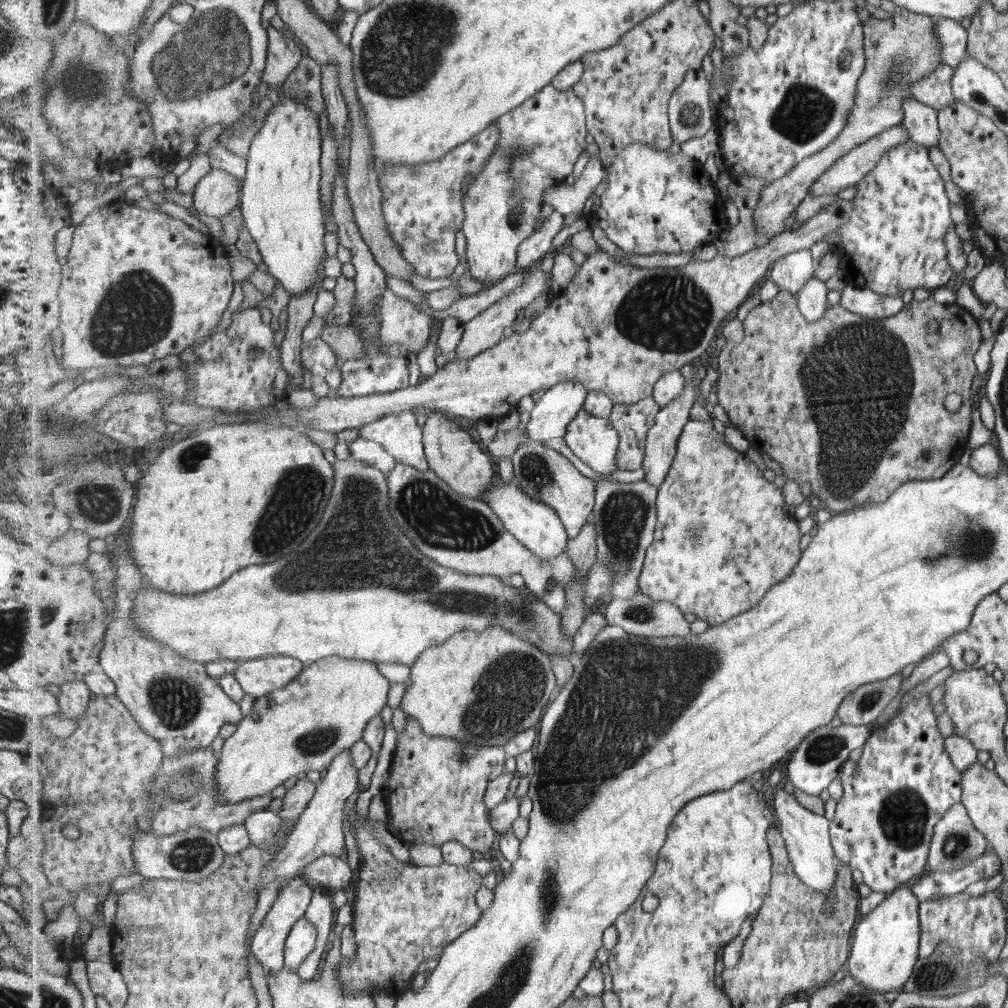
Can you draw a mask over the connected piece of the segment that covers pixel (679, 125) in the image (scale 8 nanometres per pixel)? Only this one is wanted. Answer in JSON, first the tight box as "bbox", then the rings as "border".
{"bbox":[669,70,715,142],"border":[[[692,70],[673,93],[669,103],[670,126],[677,142],[701,138],[715,123],[711,111],[709,80],[703,70]]]}

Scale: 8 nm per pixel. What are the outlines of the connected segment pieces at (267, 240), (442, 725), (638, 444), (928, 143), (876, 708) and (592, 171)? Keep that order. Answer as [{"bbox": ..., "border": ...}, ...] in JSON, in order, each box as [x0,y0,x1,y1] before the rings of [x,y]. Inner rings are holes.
[{"bbox":[241,90,327,296],"border":[[[281,90],[283,102],[277,104],[264,126],[257,132],[247,159],[243,181],[241,206],[246,228],[254,239],[258,251],[270,273],[284,289],[293,296],[307,294],[322,278],[323,262],[327,258],[325,250],[324,210],[321,200],[322,189],[322,142],[319,130],[319,114],[305,104],[293,100]]]},{"bbox":[400,625,557,746],"border":[[[493,625],[483,631],[463,629],[443,643],[424,650],[411,671],[411,686],[400,702],[409,718],[415,718],[430,736],[453,737],[474,746],[501,746],[531,728],[538,728],[547,706],[557,694],[552,657],[543,649],[515,635],[511,629]]]},{"bbox":[610,396,662,469],"border":[[[653,396],[635,404],[614,403],[610,419],[620,434],[617,469],[643,468],[648,434],[656,425],[656,418],[661,410],[662,407],[657,404]]]},{"bbox":[900,98,938,148],"border":[[[905,98],[901,102],[901,109],[904,110],[904,118],[900,124],[907,130],[909,141],[929,148],[938,146],[937,111],[913,98]]]},{"bbox":[838,674,903,726],"border":[[[893,674],[886,679],[860,686],[855,692],[845,697],[838,712],[841,722],[847,725],[870,726],[873,720],[879,716],[879,712],[885,708],[885,704],[899,691],[899,677],[901,677],[901,682],[903,682],[901,674]]]},{"bbox":[541,154,607,214],"border":[[[590,154],[582,172],[574,179],[573,185],[558,184],[545,188],[541,194],[541,203],[553,207],[561,214],[580,214],[585,202],[593,195],[593,190],[603,182],[607,166],[604,162]]]}]

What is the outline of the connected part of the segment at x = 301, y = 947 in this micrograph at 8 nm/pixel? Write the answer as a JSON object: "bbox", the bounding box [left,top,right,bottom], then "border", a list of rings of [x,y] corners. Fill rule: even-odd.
{"bbox":[284,917,317,971],"border":[[[303,917],[299,922],[295,922],[293,930],[285,940],[284,967],[298,971],[309,954],[317,949],[317,935],[317,926],[307,918]]]}

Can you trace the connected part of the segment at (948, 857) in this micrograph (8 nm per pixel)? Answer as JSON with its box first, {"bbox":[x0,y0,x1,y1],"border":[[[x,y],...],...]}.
{"bbox":[928,802,986,873],"border":[[[956,802],[936,822],[932,844],[929,845],[928,868],[931,872],[946,873],[962,868],[975,858],[980,858],[983,850],[986,850],[983,836],[977,832],[977,829],[973,830],[971,819],[967,818],[967,815],[965,807],[960,802]]]}

